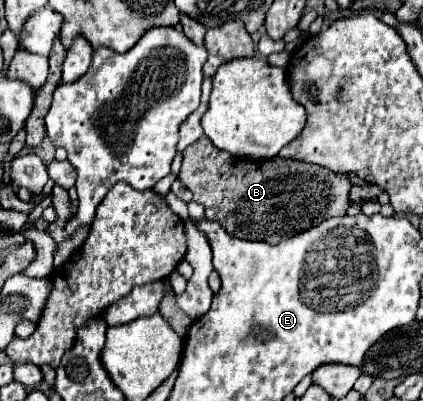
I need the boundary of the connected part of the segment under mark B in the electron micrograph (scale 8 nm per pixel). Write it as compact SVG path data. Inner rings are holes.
M201 136L195 144L185 148L179 180L193 192L193 200L205 206L205 216L209 220L219 222L225 230L229 230L237 238L261 240L267 244L277 244L281 238L291 238L319 224L323 218L343 216L349 208L351 182L345 174L335 174L315 164L297 162L279 156L259 162L235 158L223 150L215 150L215 146L211 146L211 140L207 136Z

